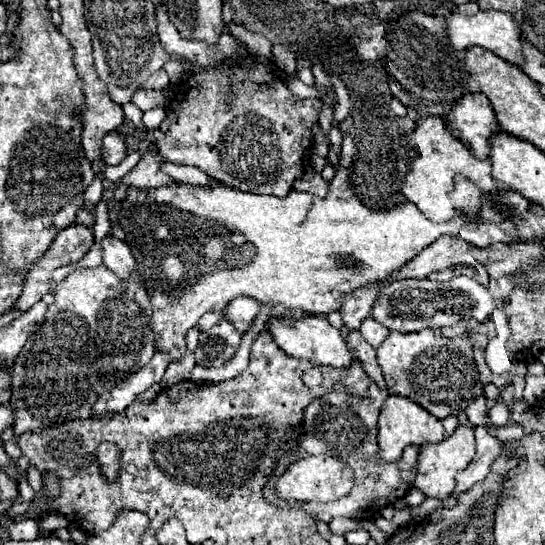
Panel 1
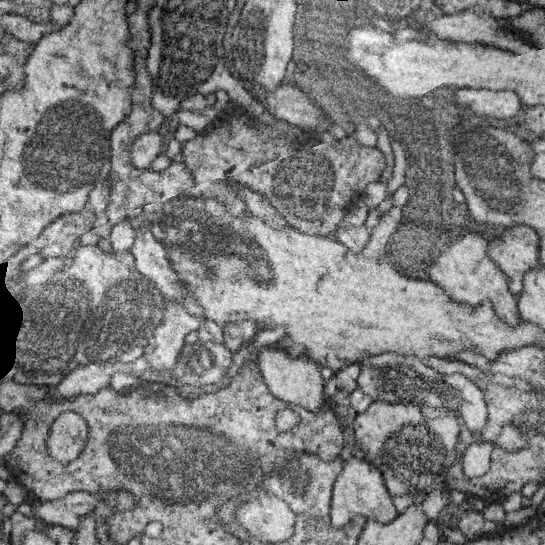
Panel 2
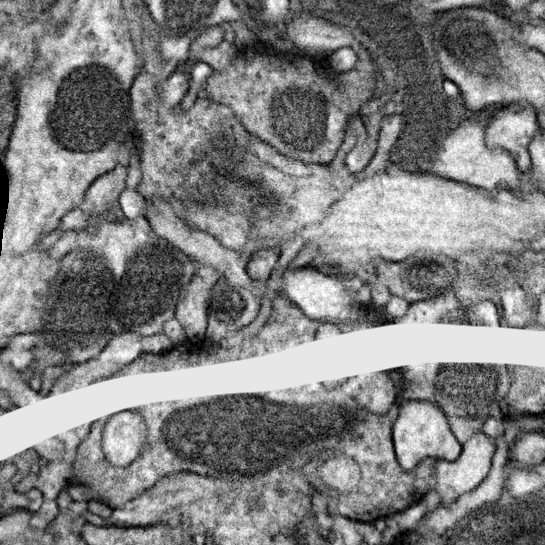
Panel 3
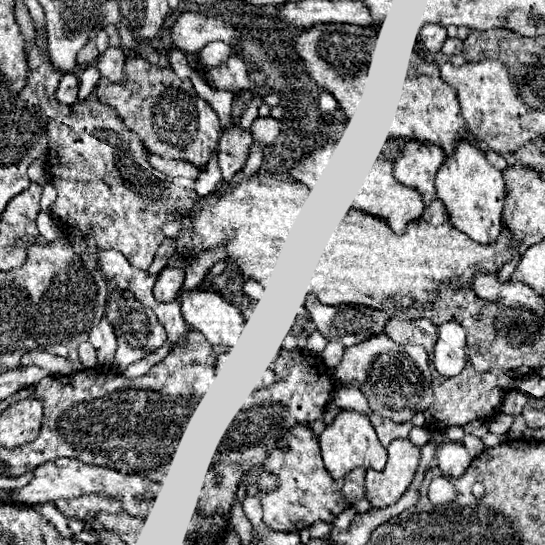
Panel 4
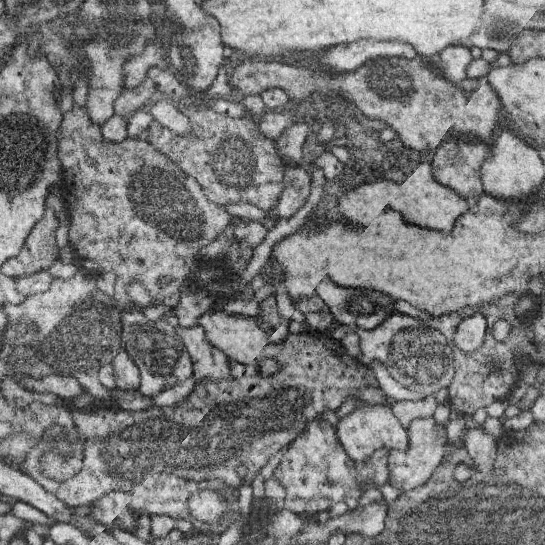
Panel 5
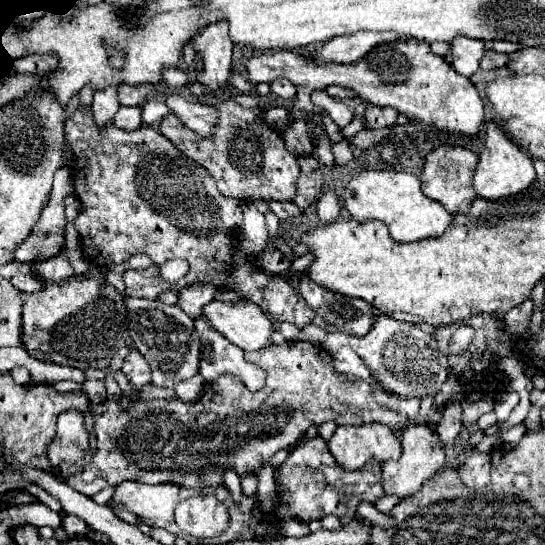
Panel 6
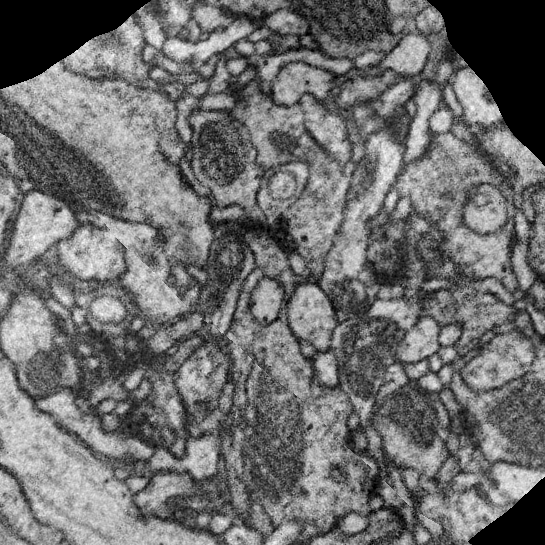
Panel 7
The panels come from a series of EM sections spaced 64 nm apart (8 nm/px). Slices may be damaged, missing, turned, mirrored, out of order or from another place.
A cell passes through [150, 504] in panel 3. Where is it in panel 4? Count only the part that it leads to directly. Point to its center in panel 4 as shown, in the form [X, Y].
[65, 478]

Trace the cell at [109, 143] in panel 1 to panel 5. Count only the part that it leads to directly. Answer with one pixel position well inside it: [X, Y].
[115, 131]

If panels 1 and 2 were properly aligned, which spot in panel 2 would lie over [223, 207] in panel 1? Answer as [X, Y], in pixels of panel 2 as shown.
[259, 230]

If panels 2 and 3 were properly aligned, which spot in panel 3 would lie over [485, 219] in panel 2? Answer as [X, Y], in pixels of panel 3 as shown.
[481, 102]

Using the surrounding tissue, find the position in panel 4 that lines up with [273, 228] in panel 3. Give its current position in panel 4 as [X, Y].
[179, 248]

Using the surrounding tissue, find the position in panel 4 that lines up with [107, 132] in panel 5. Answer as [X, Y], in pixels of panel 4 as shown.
[64, 90]

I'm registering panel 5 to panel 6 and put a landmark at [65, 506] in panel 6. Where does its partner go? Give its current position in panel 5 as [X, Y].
[56, 517]

